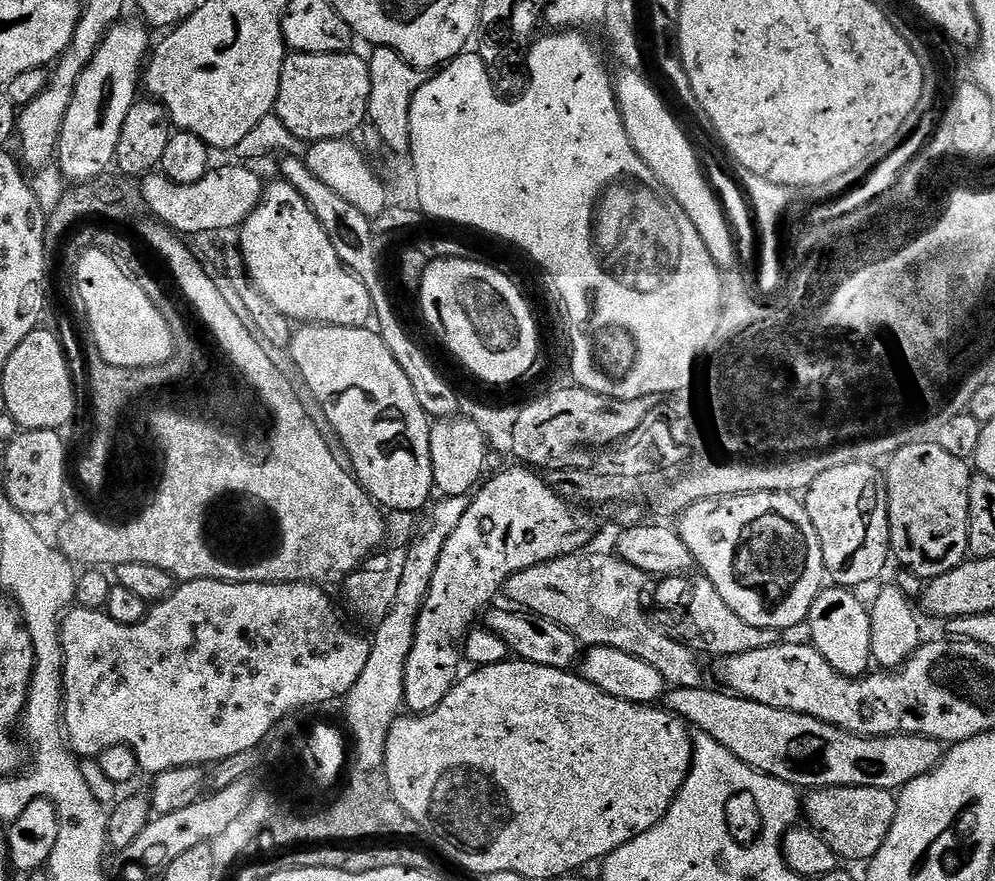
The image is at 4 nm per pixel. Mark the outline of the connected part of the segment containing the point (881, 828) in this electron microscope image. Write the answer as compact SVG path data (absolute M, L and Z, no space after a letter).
M818 788L807 793L802 804L802 812L807 823L821 833L824 841L834 850L841 861L861 860L867 862L886 842L886 834L890 834L890 826L894 826L896 813L896 796L886 788Z

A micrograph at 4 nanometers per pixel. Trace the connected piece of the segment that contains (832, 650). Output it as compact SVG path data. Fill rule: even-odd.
M839 586L825 587L818 594L814 606L810 606L807 624L812 631L811 645L838 670L838 674L849 678L859 678L873 667L870 646L870 622L872 613L867 603L859 600L851 588Z

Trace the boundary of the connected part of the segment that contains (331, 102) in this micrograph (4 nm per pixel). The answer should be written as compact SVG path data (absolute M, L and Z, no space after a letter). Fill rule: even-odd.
M352 50L334 54L292 52L285 59L274 115L301 142L343 140L367 121L370 70L367 59L354 53Z

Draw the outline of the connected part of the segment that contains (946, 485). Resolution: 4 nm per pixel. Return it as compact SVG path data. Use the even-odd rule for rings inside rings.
M933 442L911 444L898 450L887 461L886 467L888 525L892 539L890 552L895 559L896 556L900 559L899 567L929 581L963 564L969 555L970 482L974 475L969 461L954 458L954 454L946 454L942 446Z

